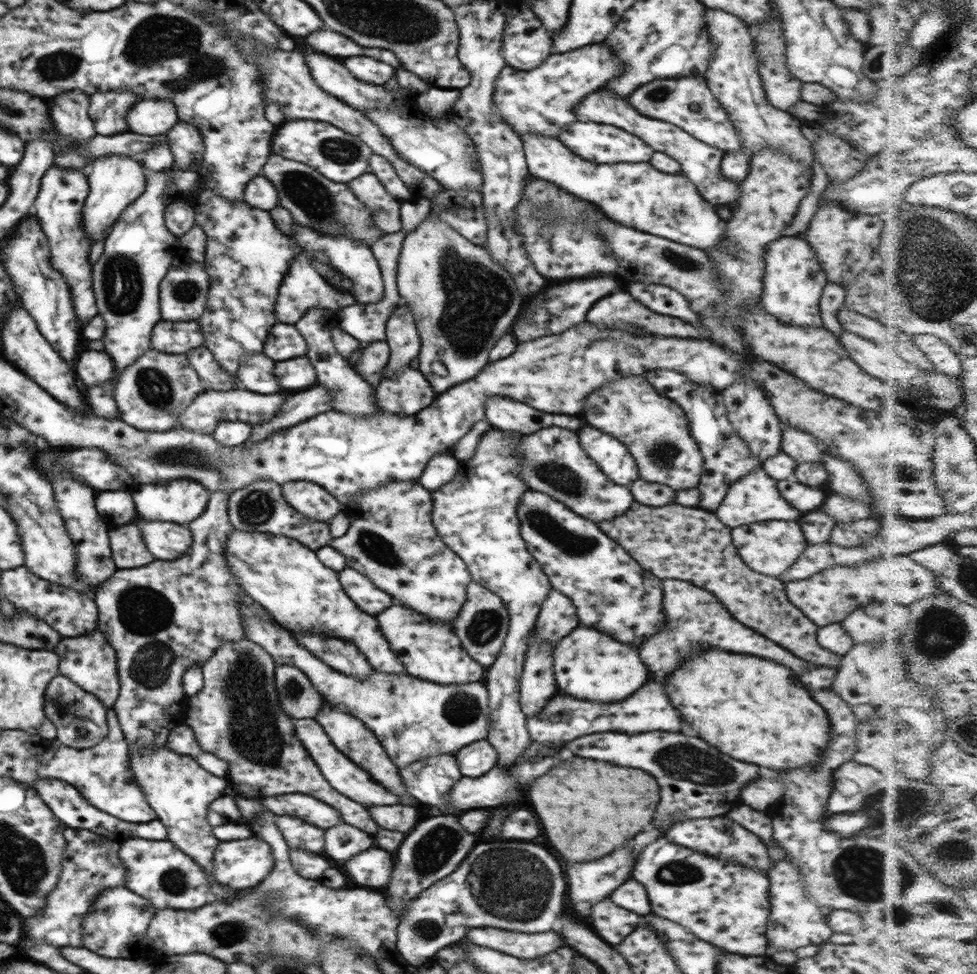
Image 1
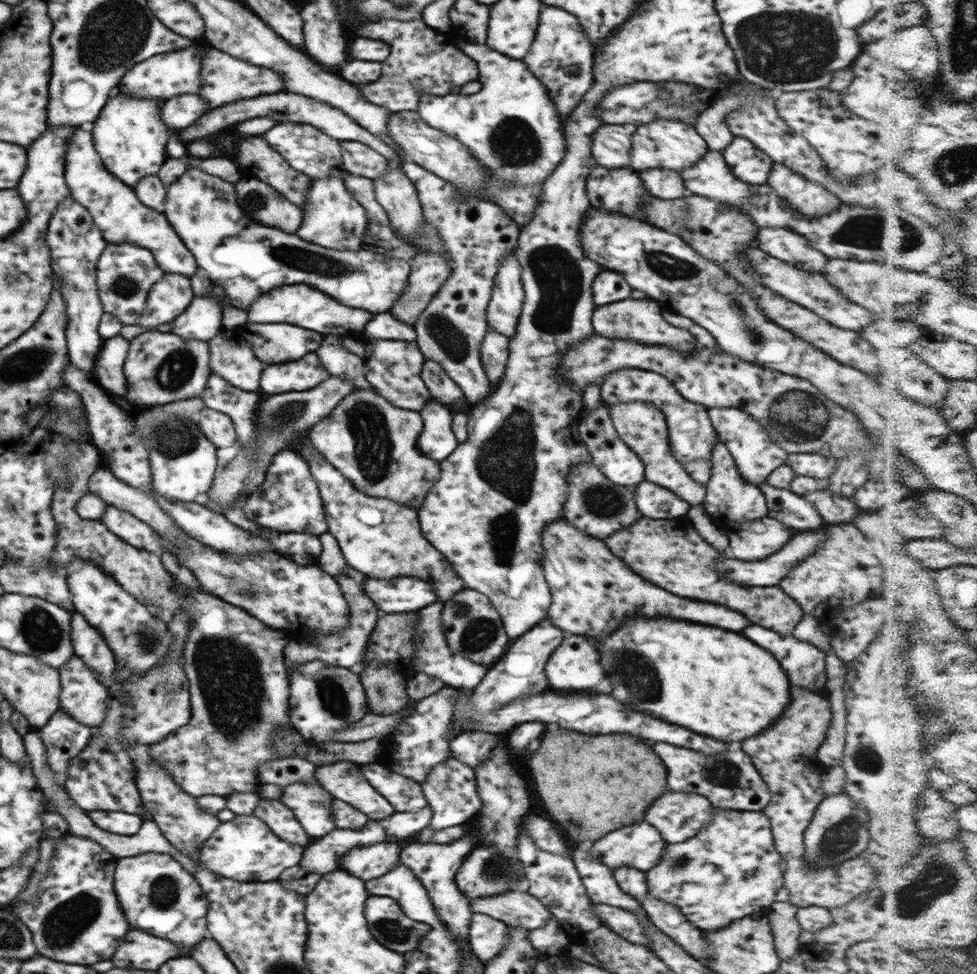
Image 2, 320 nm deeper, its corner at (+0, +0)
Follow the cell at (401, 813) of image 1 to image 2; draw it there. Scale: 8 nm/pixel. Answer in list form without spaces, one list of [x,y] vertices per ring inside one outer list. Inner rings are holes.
[[[342,761],[317,767],[317,781],[330,793],[334,799],[346,802],[368,818],[380,820],[394,812],[391,804],[384,796],[365,779],[361,772],[361,764],[352,761]]]

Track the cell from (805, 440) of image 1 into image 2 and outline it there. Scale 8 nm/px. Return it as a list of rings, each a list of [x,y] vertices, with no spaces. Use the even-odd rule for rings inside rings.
[[[815,453],[789,454],[785,462],[797,475],[826,481],[836,470],[837,459]]]

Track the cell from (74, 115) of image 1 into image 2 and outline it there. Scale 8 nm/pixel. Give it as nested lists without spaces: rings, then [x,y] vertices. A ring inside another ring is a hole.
[[[75,127],[73,135],[68,139],[64,170],[71,197],[88,209],[106,242],[128,243],[150,250],[165,273],[191,277],[199,270],[194,255],[176,234],[165,214],[144,206],[134,189],[108,172],[101,156],[96,152],[91,131]]]

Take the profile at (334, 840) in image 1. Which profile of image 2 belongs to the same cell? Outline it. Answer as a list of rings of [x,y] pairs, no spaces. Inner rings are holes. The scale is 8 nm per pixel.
[[[380,842],[374,846],[352,848],[342,858],[342,868],[362,881],[384,877],[400,862],[400,846],[394,842]]]

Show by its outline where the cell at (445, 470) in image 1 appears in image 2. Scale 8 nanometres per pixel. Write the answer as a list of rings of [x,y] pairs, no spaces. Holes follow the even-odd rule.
[[[432,400],[419,414],[422,416],[423,431],[418,438],[418,447],[424,456],[440,463],[459,446],[451,427],[454,413],[450,407]]]

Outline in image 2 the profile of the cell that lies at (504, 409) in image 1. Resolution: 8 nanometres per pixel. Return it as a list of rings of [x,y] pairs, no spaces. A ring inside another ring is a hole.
[[[406,160],[402,169],[416,187],[425,221],[437,228],[454,265],[451,277],[444,281],[414,323],[415,341],[425,360],[431,358],[439,362],[448,377],[460,386],[465,399],[475,407],[482,404],[497,387],[490,383],[483,369],[481,344],[487,333],[487,306],[495,276],[505,256],[517,246],[519,224],[493,202],[455,198],[452,183],[415,162]]]

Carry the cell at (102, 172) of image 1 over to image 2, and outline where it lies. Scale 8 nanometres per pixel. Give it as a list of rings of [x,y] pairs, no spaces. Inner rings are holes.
[[[114,91],[108,102],[93,122],[92,142],[112,176],[130,188],[142,178],[156,176],[167,156],[167,140],[173,133],[161,117],[161,103],[158,99],[129,97]]]

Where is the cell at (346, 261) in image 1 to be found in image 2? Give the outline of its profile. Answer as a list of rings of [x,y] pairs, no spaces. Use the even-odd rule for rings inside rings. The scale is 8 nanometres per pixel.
[[[340,178],[311,179],[312,183],[305,194],[303,219],[295,232],[302,240],[313,242],[324,248],[338,250],[358,250],[361,248],[362,235],[367,225],[365,208],[347,191]]]

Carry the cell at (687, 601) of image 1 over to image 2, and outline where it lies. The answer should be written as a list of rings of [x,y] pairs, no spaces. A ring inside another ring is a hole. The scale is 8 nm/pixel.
[[[750,626],[744,628],[744,638],[756,642],[758,646],[762,646],[764,650],[772,650],[772,654],[776,656],[776,660],[782,664],[784,672],[788,674],[788,680],[792,684],[804,687],[810,691],[824,693],[827,675],[825,670],[825,651],[816,648],[812,644],[802,642],[800,639],[794,638],[794,635],[781,635],[773,630],[766,630],[762,626]]]

